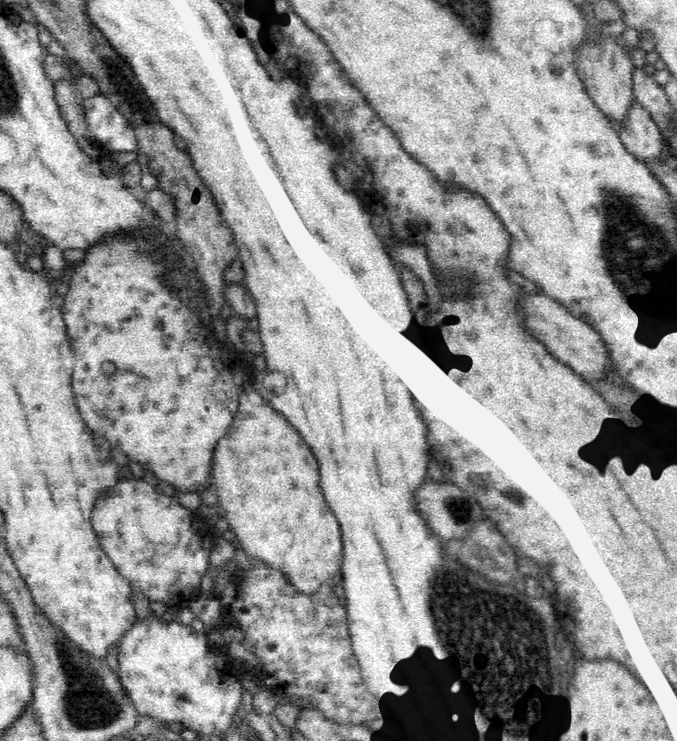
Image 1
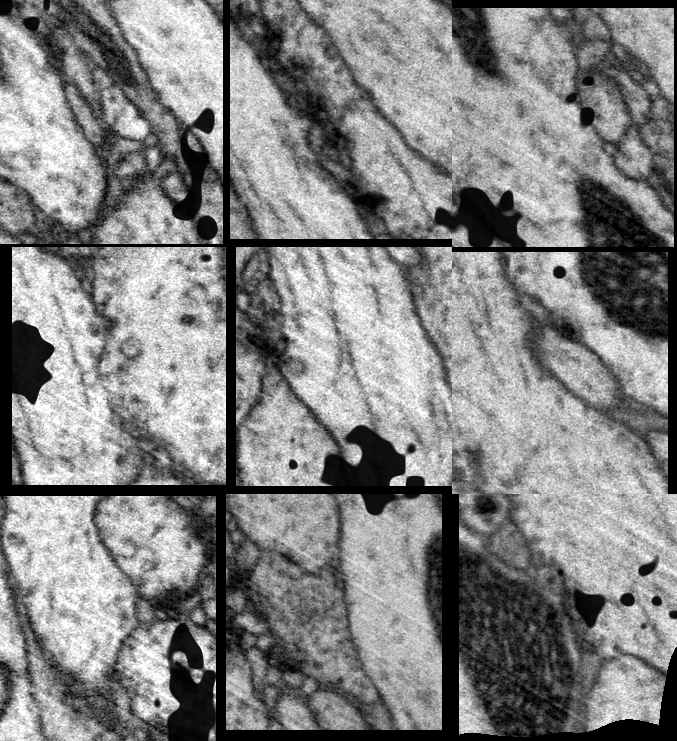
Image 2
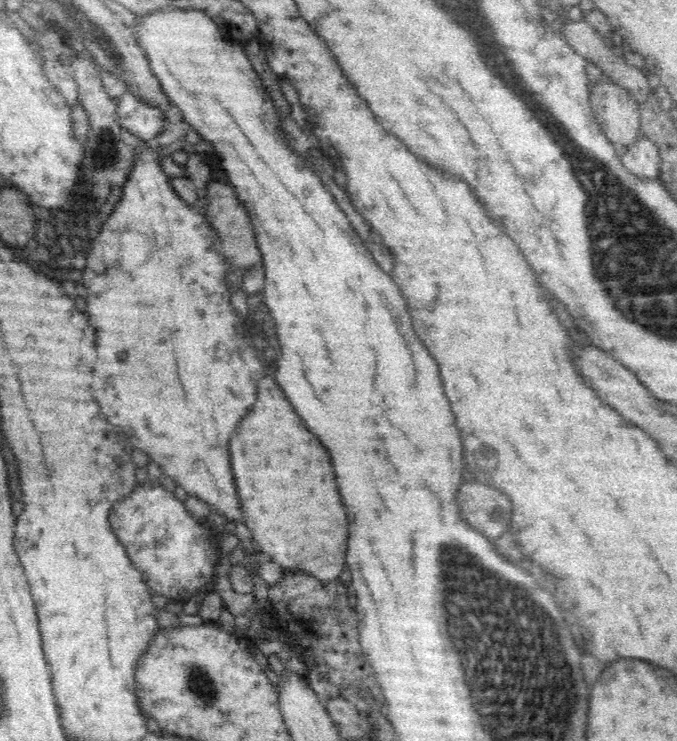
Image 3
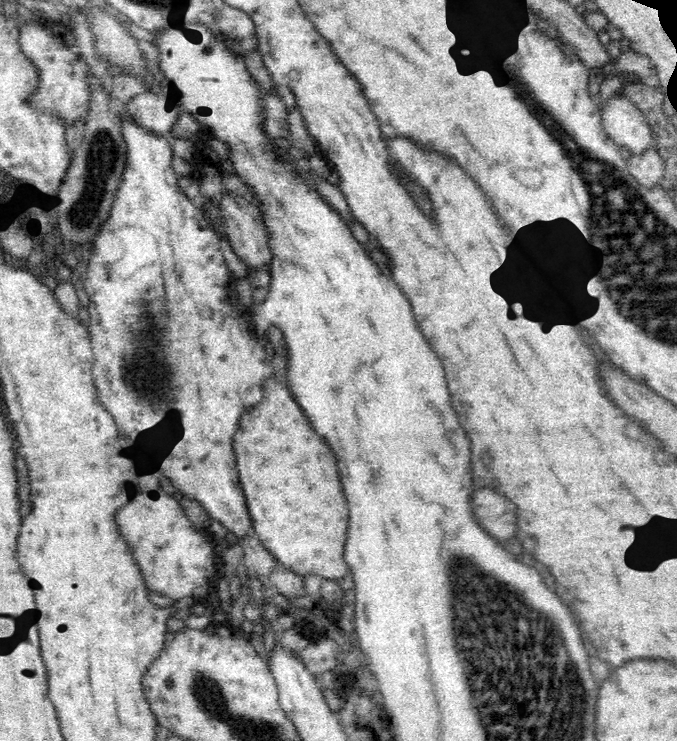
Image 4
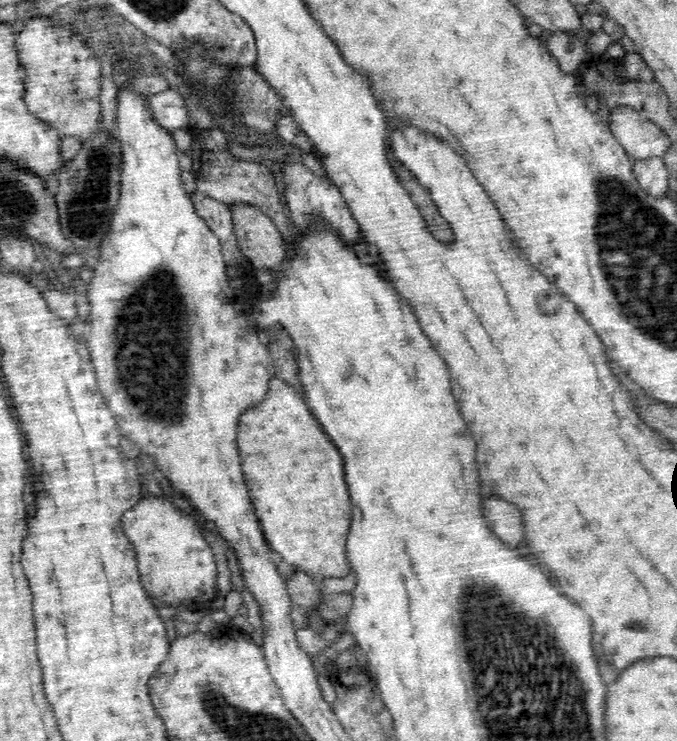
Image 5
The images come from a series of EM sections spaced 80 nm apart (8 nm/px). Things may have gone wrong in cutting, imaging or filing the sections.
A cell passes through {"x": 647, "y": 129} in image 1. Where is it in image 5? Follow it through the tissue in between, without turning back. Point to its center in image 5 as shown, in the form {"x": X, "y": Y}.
{"x": 653, "y": 176}

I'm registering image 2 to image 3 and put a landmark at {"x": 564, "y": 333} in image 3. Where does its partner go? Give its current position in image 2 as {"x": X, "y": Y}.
{"x": 554, "y": 338}

